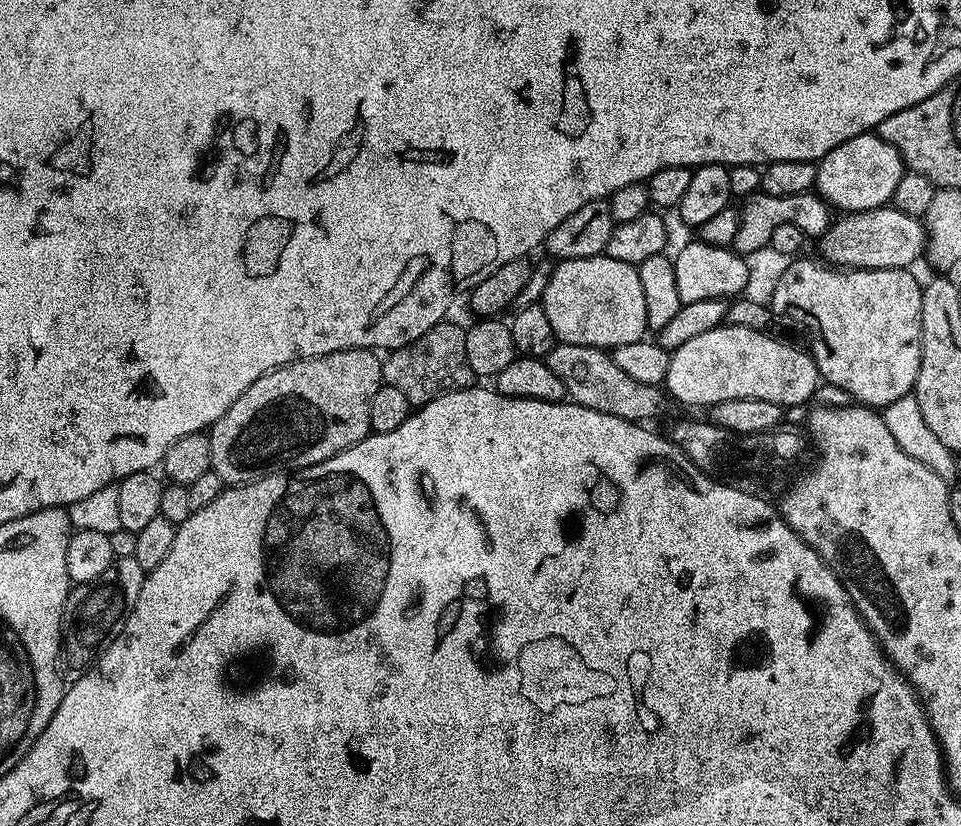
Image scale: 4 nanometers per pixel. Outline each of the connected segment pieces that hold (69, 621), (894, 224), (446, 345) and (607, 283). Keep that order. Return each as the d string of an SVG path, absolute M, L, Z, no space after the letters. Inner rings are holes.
M122 556L113 562L97 580L89 584L75 585L69 591L64 612L60 616L60 643L62 660L68 663L72 674L83 674L90 665L112 643L112 639L120 633L124 619L129 610L138 602L138 590L142 590L142 582L146 573L133 556Z
M885 206L863 213L861 224L849 232L840 232L832 240L828 256L836 266L847 265L849 269L902 268L911 269L916 259L926 252L926 228L917 217L902 214L896 208Z
M441 330L413 340L387 353L382 364L383 383L394 386L406 394L409 405L423 406L445 392L473 387L474 377L466 358L463 339L447 336Z
M607 254L592 256L589 260L561 259L559 263L556 269L551 269L542 297L542 306L546 310L546 318L550 318L553 337L559 343L611 350L645 339L649 331L646 322L646 297L642 294L639 271L633 265L618 262Z

